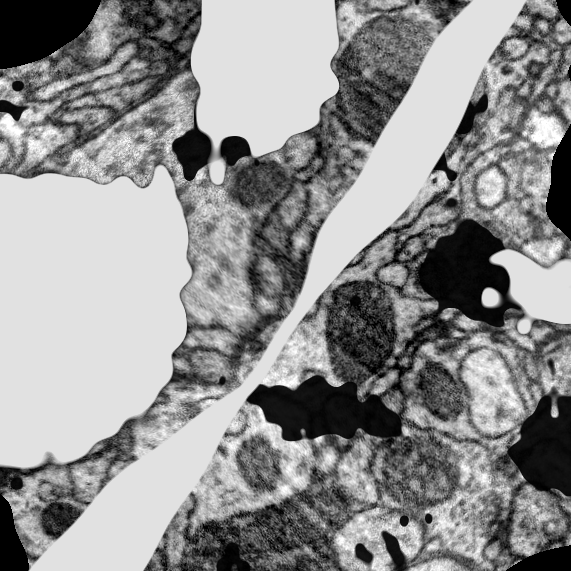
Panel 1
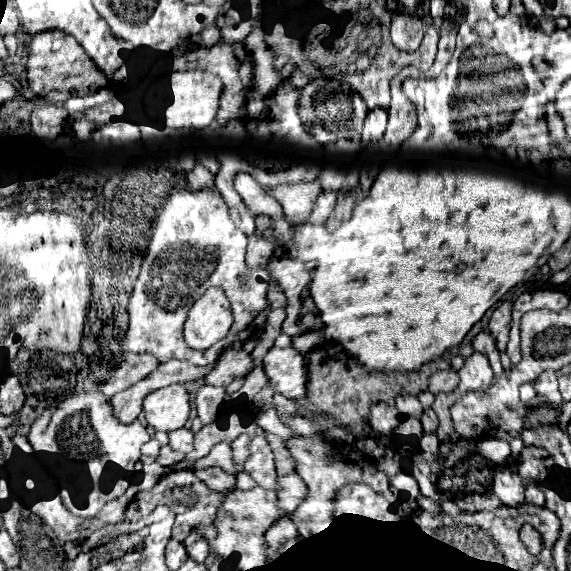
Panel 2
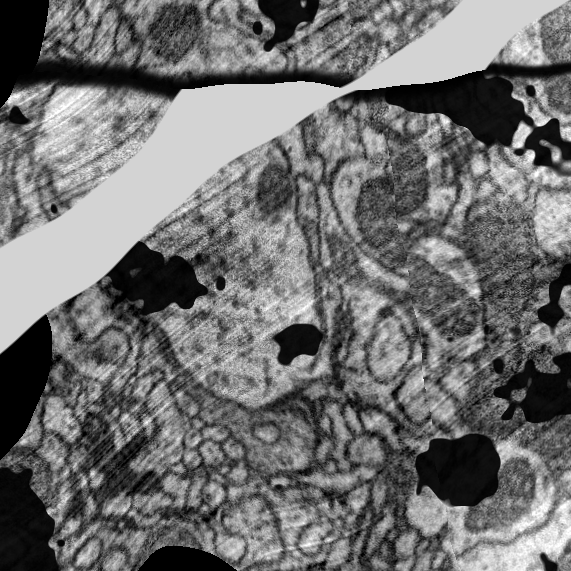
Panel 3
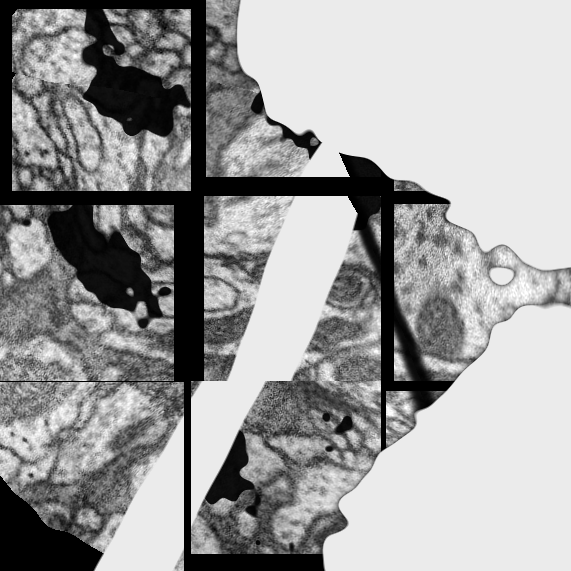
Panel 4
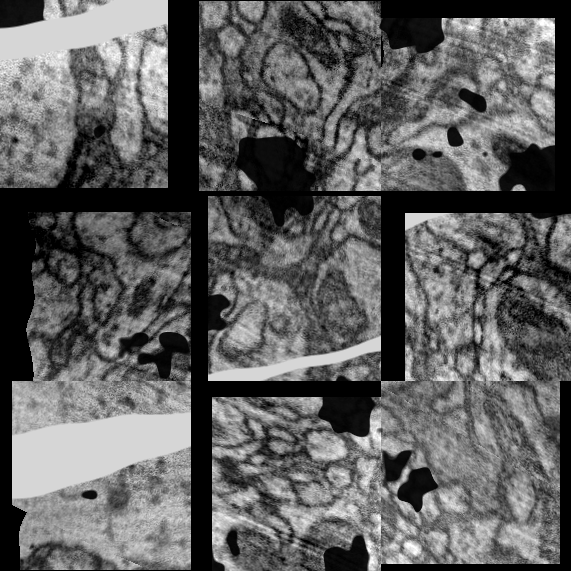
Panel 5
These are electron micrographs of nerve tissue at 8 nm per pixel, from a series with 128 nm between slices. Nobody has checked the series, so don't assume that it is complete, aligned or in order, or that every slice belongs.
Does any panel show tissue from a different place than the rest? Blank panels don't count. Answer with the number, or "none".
none

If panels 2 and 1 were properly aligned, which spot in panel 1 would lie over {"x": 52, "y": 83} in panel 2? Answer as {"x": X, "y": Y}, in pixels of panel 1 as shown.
{"x": 527, "y": 526}

